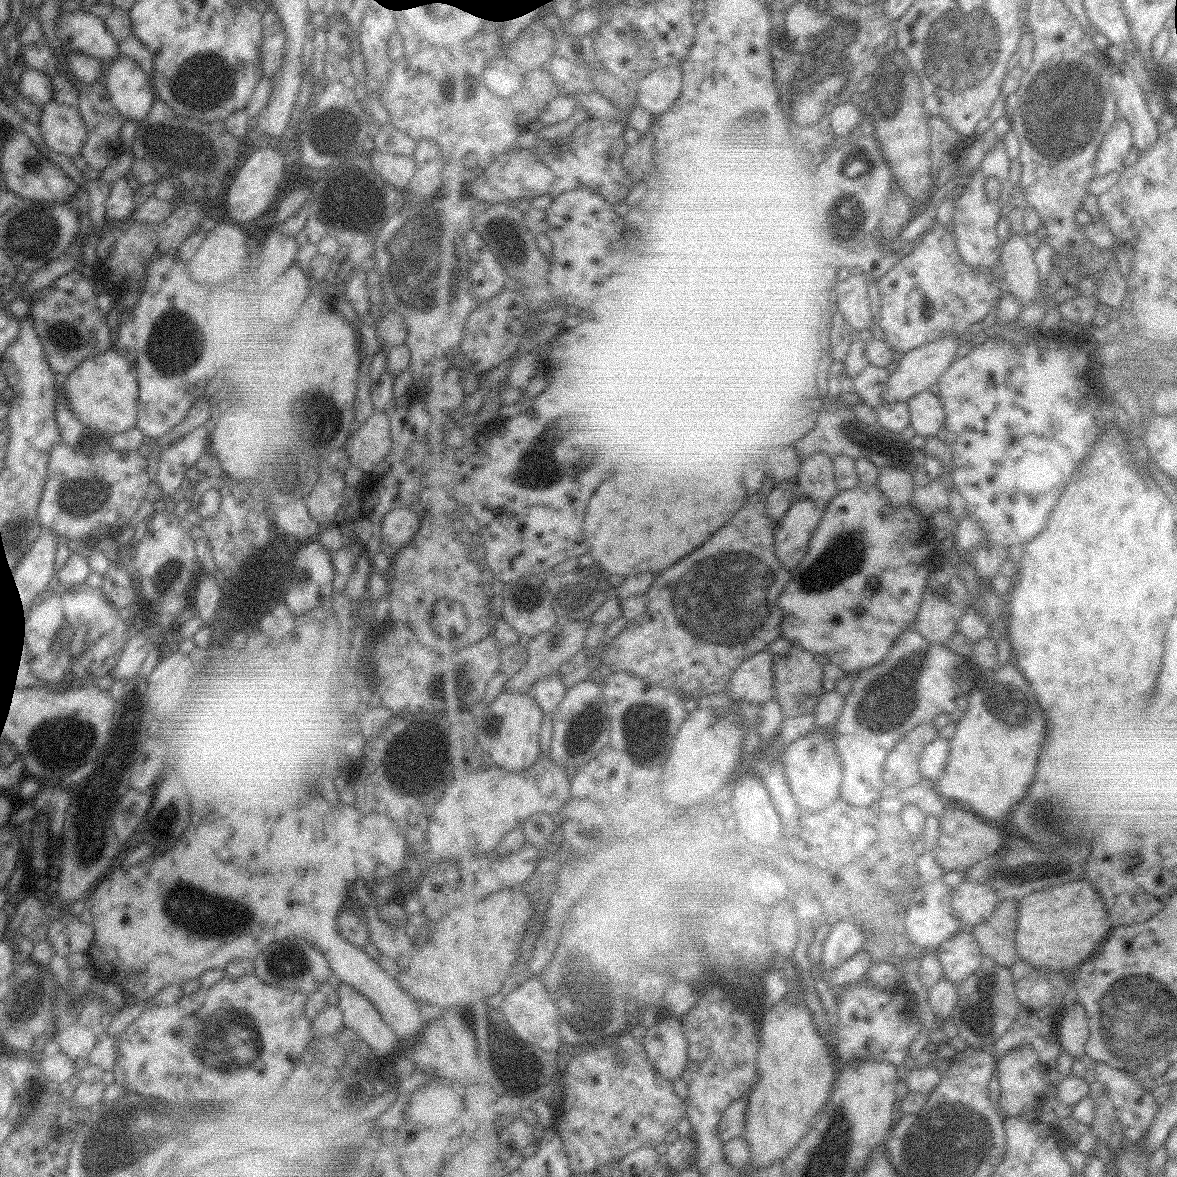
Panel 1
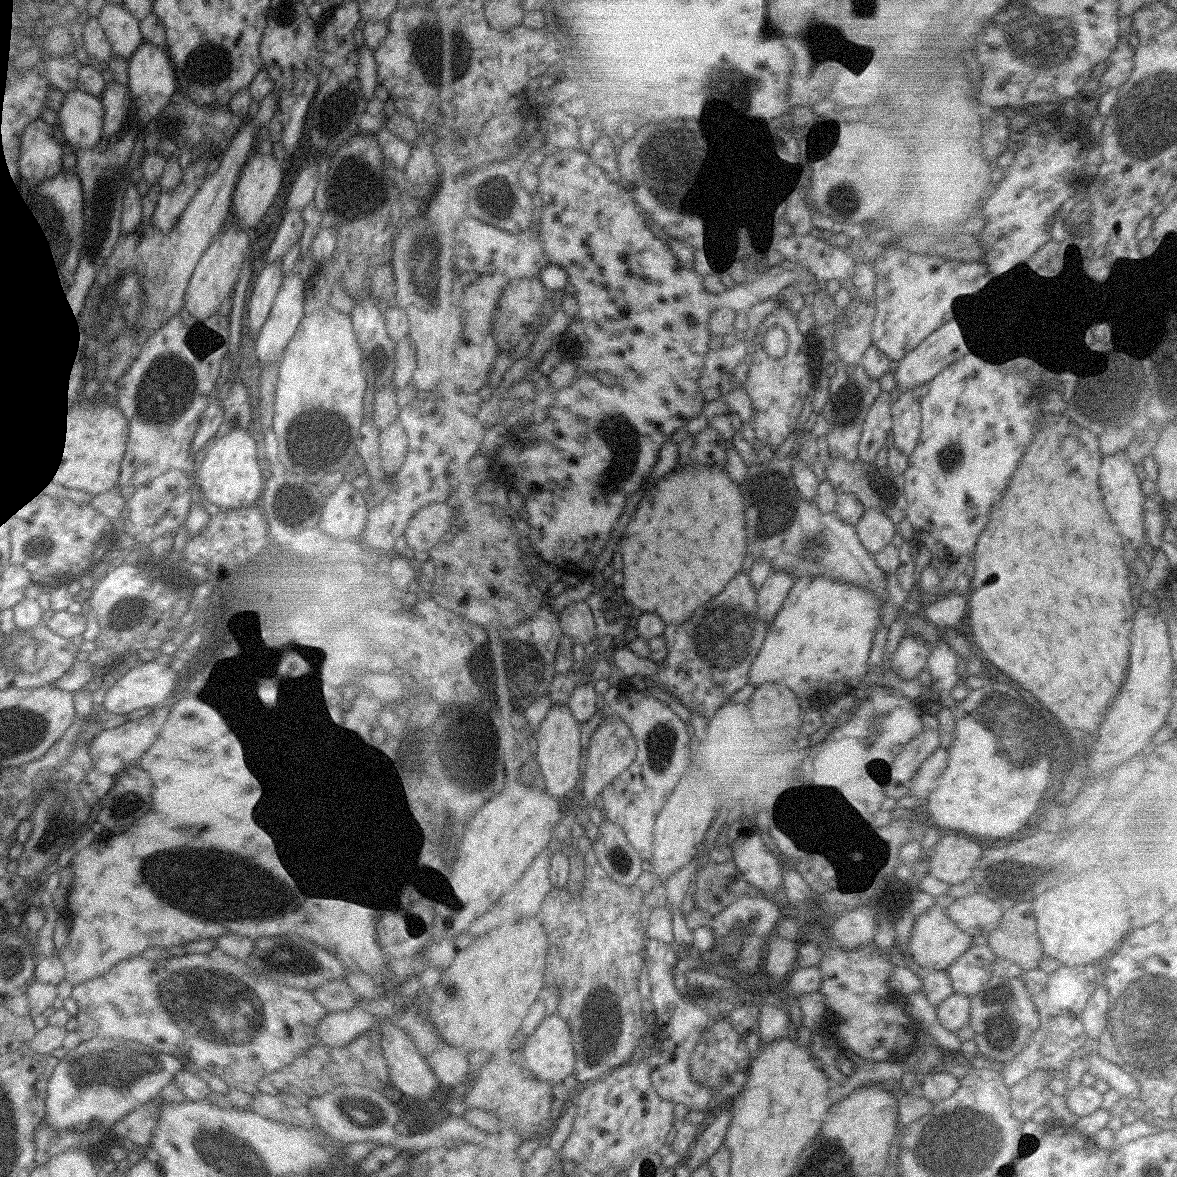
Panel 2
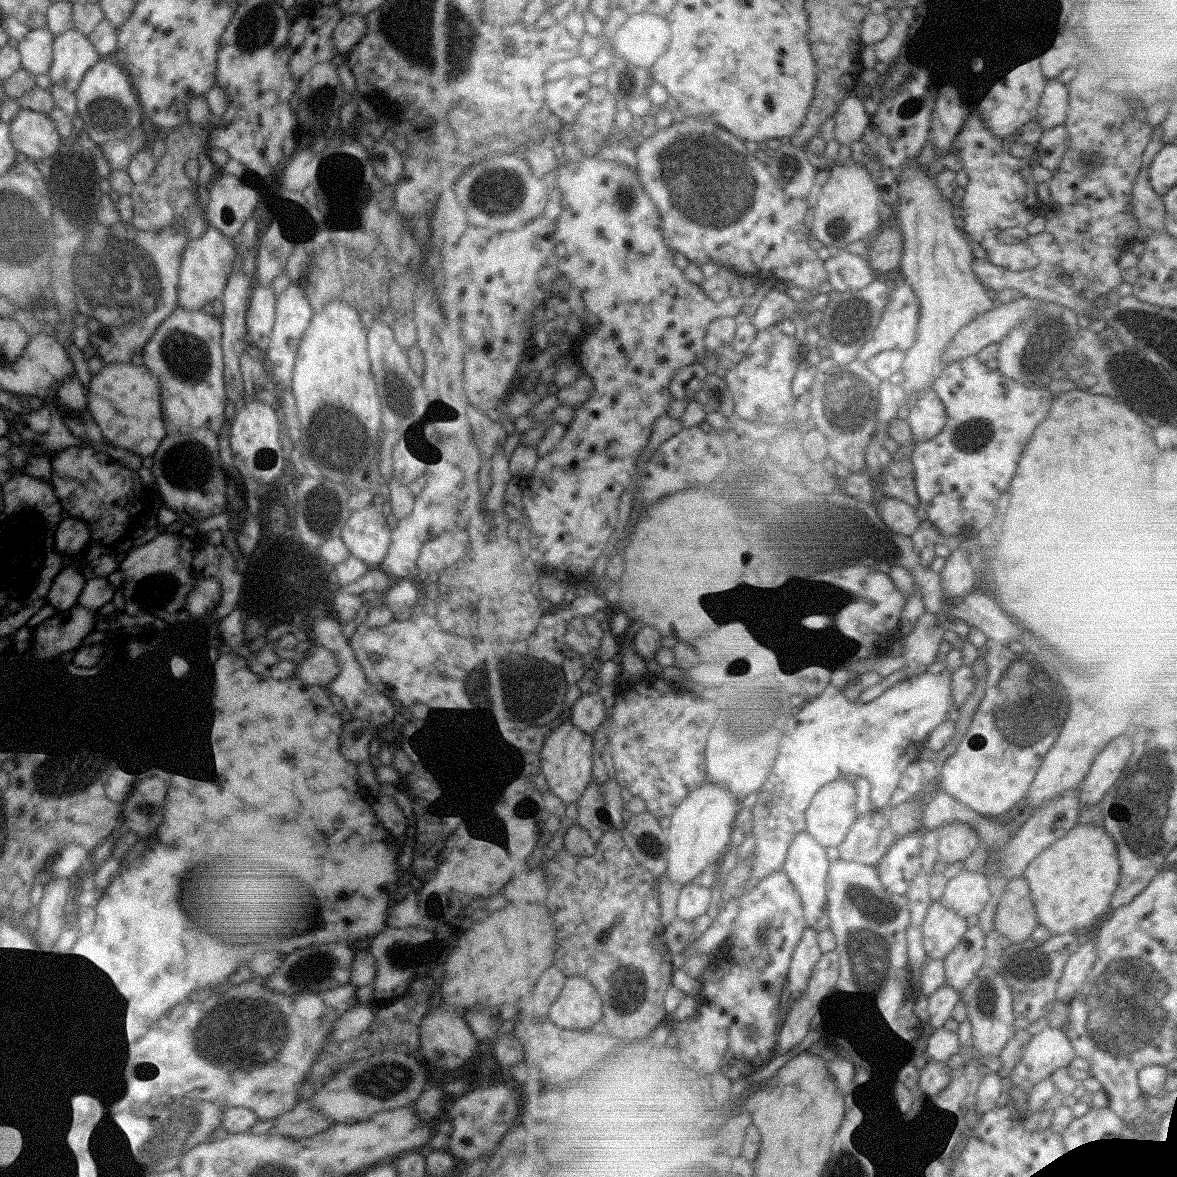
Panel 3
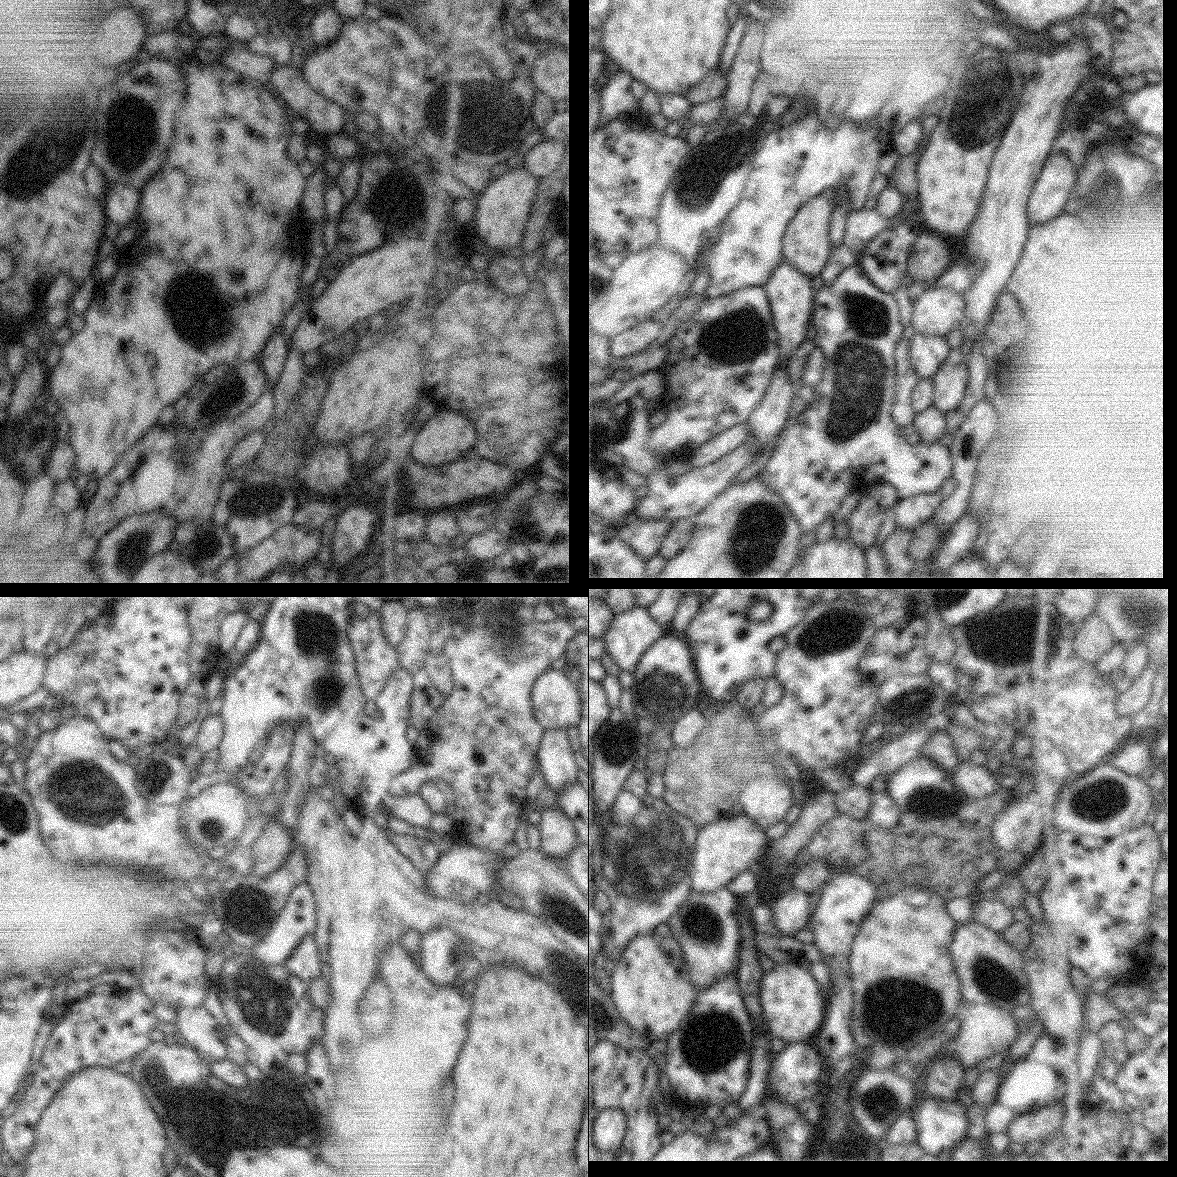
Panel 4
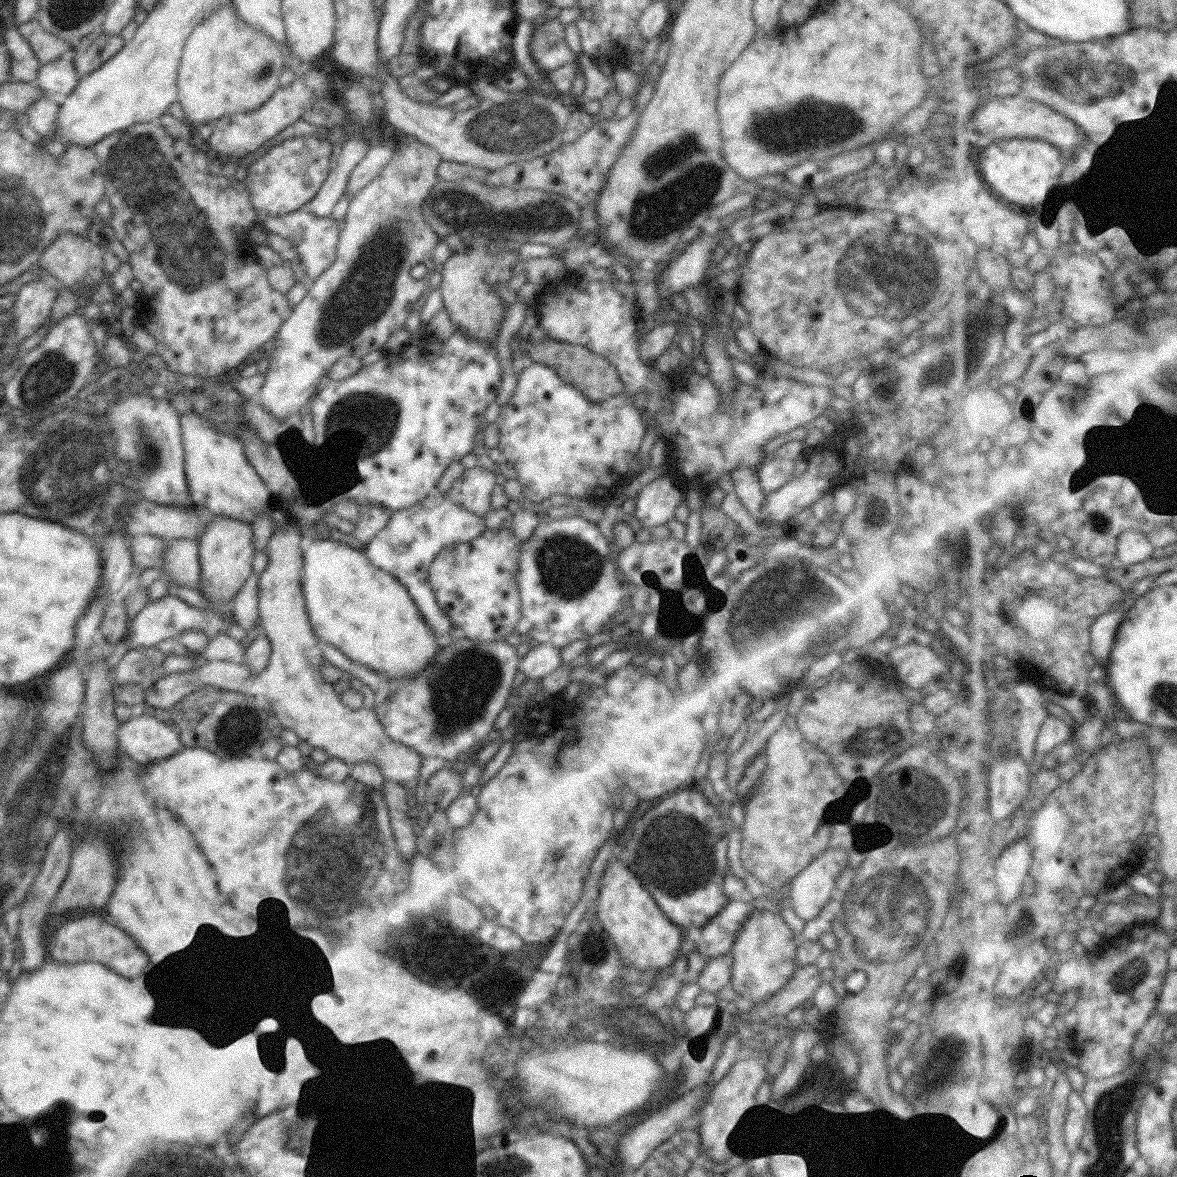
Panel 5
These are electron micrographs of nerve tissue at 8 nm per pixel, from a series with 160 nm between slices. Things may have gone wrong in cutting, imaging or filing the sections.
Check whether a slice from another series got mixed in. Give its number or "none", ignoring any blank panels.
5

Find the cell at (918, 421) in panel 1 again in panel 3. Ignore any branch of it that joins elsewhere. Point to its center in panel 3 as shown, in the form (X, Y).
(928, 418)

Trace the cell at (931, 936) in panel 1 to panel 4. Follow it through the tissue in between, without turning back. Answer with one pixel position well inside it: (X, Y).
(927, 352)

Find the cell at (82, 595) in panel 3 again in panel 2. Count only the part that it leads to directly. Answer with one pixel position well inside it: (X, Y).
(69, 626)

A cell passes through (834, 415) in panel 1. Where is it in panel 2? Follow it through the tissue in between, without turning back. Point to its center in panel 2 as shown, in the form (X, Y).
(883, 489)

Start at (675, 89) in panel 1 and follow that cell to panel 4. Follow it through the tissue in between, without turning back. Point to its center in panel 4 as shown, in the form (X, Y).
(20, 677)

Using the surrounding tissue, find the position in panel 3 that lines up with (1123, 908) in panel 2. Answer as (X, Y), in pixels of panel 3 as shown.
(1105, 880)

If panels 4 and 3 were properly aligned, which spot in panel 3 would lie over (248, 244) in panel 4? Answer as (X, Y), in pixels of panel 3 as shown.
(309, 835)

